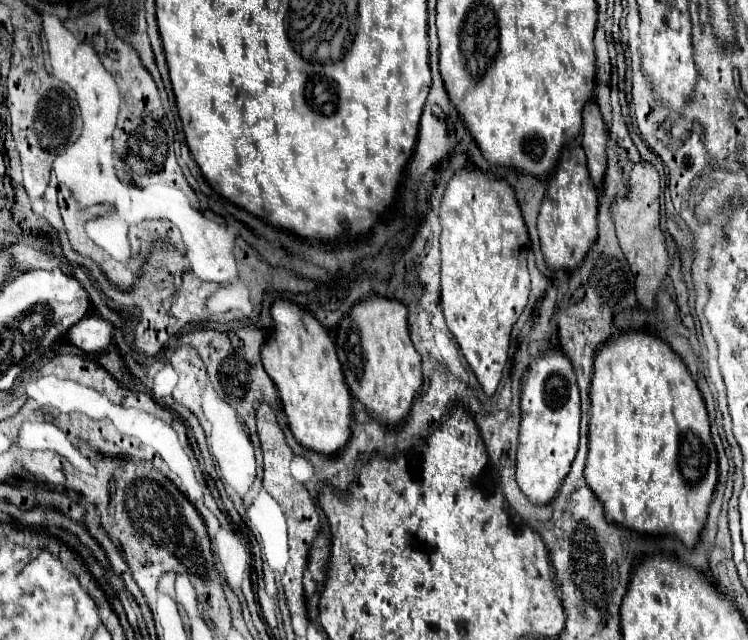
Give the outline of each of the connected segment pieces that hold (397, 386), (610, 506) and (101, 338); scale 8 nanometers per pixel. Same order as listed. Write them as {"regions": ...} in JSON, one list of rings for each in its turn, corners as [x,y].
{"regions":[[[[376,293],[364,297],[340,321],[336,347],[346,383],[354,397],[362,401],[378,421],[398,425],[410,413],[412,401],[422,385],[420,355],[410,341],[406,305]]],[[[630,329],[624,331],[620,337],[616,337],[614,341],[606,341],[600,343],[594,355],[594,375],[592,375],[592,385],[590,385],[590,405],[592,405],[592,415],[590,415],[590,441],[588,441],[588,463],[586,463],[586,481],[590,485],[590,489],[596,493],[596,497],[602,501],[606,515],[630,529],[642,531],[642,533],[670,533],[676,535],[686,547],[694,547],[700,531],[704,527],[704,521],[708,517],[708,505],[712,501],[712,493],[718,481],[718,457],[716,457],[716,447],[714,441],[710,437],[710,417],[702,399],[700,389],[696,387],[686,363],[682,361],[682,357],[678,353],[674,353],[674,349],[662,341],[660,337],[640,331],[640,329]]],[[[92,313],[90,317],[84,317],[74,327],[70,327],[68,339],[86,353],[102,353],[114,341],[114,325]]]]}

